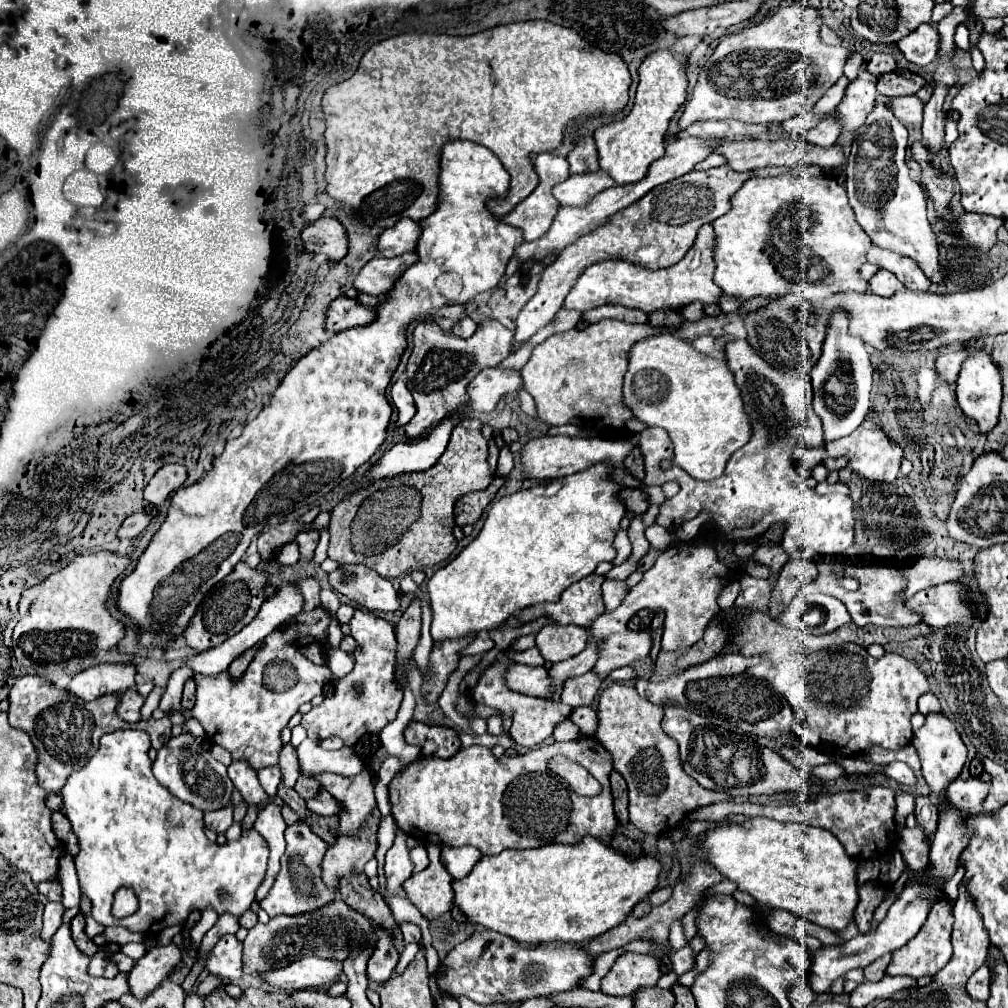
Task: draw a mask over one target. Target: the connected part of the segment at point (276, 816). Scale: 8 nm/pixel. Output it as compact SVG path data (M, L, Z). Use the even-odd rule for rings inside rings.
M273 803L268 804L260 811L256 821L254 821L254 829L266 839L266 843L270 847L270 859L268 859L266 879L264 879L264 883L256 891L256 901L262 901L268 895L268 891L270 891L274 879L276 879L278 861L280 861L280 857L282 857L282 853L286 849L284 837L286 828L287 824L282 817L281 807Z

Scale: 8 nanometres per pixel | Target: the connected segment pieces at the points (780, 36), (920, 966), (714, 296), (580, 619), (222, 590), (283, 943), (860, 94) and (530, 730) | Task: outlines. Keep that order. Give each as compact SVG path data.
M792 5L774 11L762 23L732 33L720 41L708 63L702 67L698 83L690 101L680 117L680 129L688 129L700 119L738 119L744 123L770 123L786 121L802 111L814 107L814 103L830 89L842 75L846 59L852 55L844 47L828 47L820 41L820 13L814 7Z
M940 889L940 899L932 905L930 909L930 917L926 921L926 925L922 925L920 933L908 941L902 949L892 953L892 962L886 969L885 975L922 977L922 975L936 975L944 965L950 963L952 959L952 945L950 945L950 933L952 933L952 903L948 903L948 897L944 893L944 889Z
M702 225L698 231L698 237L692 245L692 249L680 259L676 265L670 265L666 269L646 269L642 265L634 265L630 261L600 261L590 265L578 279L578 283L568 293L564 307L570 310L584 312L596 309L600 305L624 305L624 307L638 307L646 313L654 311L668 311L668 309L682 309L694 301L700 301L704 305L718 303L722 297L722 289L712 281L714 277L714 227Z
M592 573L582 581L570 585L562 593L560 601L532 605L524 609L518 619L522 623L530 623L536 621L538 617L550 617L558 625L580 625L588 629L588 623L592 623L592 619L604 613L604 601L600 589L602 581L604 577Z
M238 563L228 577L224 577L220 583L216 583L216 587L212 587L212 591L204 597L204 601L196 609L194 617L190 619L190 623L184 631L186 645L200 653L200 651L212 649L212 647L224 643L226 639L230 639L232 635L236 635L242 627L246 627L258 615L260 605L264 601L266 583L268 583L266 573L262 573L258 569L250 569L246 563Z
M336 899L334 903L330 903L328 907L322 907L316 913L306 913L306 915L296 915L296 917L274 917L270 919L266 925L258 923L256 927L252 927L244 939L244 973L260 973L260 971L268 971L268 969L276 969L276 967L284 967L288 963L292 963L292 959L300 959L300 957L308 957L308 955L316 955L322 959L336 959L336 961L344 961L348 957L348 953L352 951L352 947L364 947L364 939L368 939L368 917L350 909L342 899Z
M866 69L860 71L860 77L852 81L844 93L842 103L836 107L840 113L840 125L844 131L856 131L868 117L868 111L876 105L876 77Z
M494 663L490 665L478 679L474 691L472 691L472 699L474 703L484 703L488 707L494 707L498 709L504 717L510 717L512 715L512 727L510 727L510 737L522 745L522 747L536 747L540 745L544 739L548 739L552 733L554 733L554 727L558 723L562 723L564 719L568 719L572 715L572 709L566 707L564 703L556 701L546 701L546 699L540 699L540 697L528 697L528 695L522 695L522 693L514 693L506 687L502 675L504 671L510 667L512 663Z

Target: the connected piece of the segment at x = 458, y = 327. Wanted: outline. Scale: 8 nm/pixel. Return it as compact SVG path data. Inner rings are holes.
M464 317L462 321L458 321L454 327L452 327L452 333L454 335L458 335L458 337L461 337L463 339L467 339L476 331L477 324L470 319L470 317Z

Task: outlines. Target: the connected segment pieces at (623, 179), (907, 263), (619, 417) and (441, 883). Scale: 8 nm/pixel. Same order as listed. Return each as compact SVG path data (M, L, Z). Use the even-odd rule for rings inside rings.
M672 51L652 53L638 69L640 83L636 87L636 99L632 111L616 123L604 125L596 131L594 141L598 147L598 163L616 185L630 185L648 173L648 167L664 155L666 129L678 107L686 101L686 63L680 63Z
M872 245L868 251L868 261L894 273L900 279L900 283L910 291L928 291L930 289L928 277L912 263L912 259L904 259L902 255L896 255L892 251L884 251L884 249Z
M722 313L718 317L704 317L696 323L684 323L678 329L632 325L624 321L604 319L592 323L584 329L570 329L566 333L556 333L544 343L536 345L530 361L522 367L524 389L534 397L538 417L548 425L566 425L574 419L604 419L612 417L614 429L624 429L626 421L632 419L632 411L622 399L622 377L628 369L628 357L634 343L660 335L680 331L680 337L694 341L698 335L724 335L724 327L732 323L738 313Z
M428 843L426 850L430 864L422 873L416 873L404 883L406 897L420 909L420 913L432 921L454 905L452 875L442 867L440 857L442 846Z

